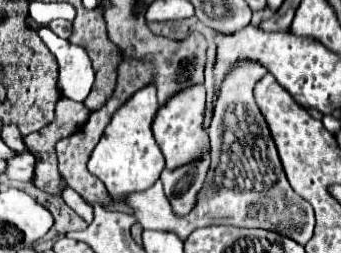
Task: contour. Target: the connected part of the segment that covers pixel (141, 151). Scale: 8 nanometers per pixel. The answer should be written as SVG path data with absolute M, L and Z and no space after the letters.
M151 85L143 87L123 107L119 107L115 111L101 141L97 143L97 147L91 153L91 159L87 165L89 171L105 183L107 191L117 201L125 199L125 195L139 193L139 191L153 187L153 183L159 179L161 171L165 169L163 155L161 155L161 151L153 139L153 131L151 131L151 123L157 115L155 113L157 109L159 109L159 103L155 97L155 87L151 87Z

